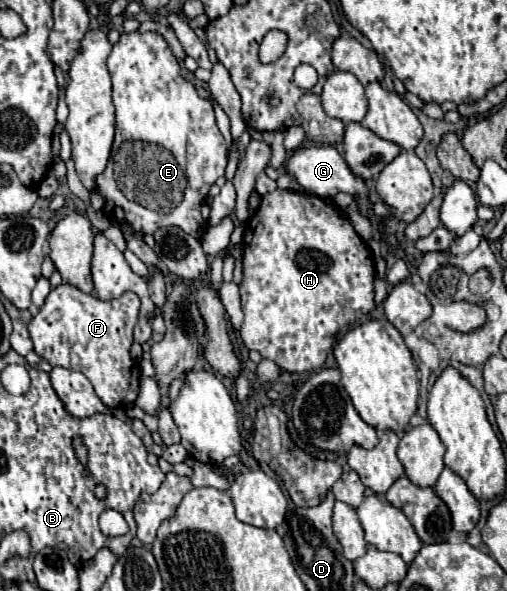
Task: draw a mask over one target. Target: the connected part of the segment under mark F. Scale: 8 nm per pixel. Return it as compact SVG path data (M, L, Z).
M61 283L45 299L45 305L39 309L39 313L31 319L31 339L35 343L35 353L47 359L53 367L61 365L67 369L79 369L95 387L97 397L109 407L109 409L121 409L131 405L137 399L139 393L139 365L131 359L129 349L133 343L133 327L137 323L139 315L139 297L135 293L125 293L113 301L103 301L99 297L93 297L89 293L79 291L77 287L71 287L69 283Z

